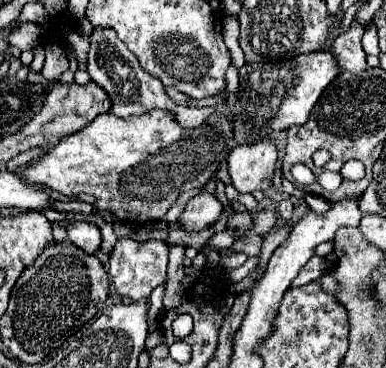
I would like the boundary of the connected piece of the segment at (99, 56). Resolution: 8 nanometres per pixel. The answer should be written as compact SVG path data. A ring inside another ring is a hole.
M93 29L91 33L91 41L89 41L89 55L87 55L87 73L89 77L101 85L107 95L113 101L111 111L117 117L129 117L129 115L137 115L137 113L147 113L147 109L163 109L163 111L171 111L175 113L177 121L183 127L197 127L203 125L205 119L215 111L215 107L201 107L201 109L191 109L191 107L181 107L175 105L169 95L163 89L163 83L155 77L151 77L149 73L145 73L137 61L137 57L123 45L123 41L119 41L117 33L113 29Z

